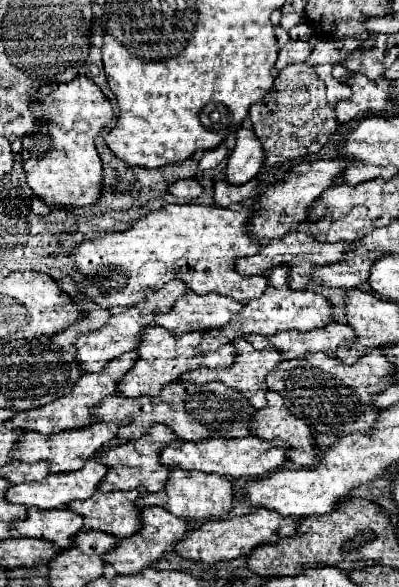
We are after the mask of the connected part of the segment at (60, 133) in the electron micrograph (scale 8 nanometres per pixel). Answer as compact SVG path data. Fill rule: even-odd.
M76 76L64 84L46 84L38 88L30 102L32 116L44 126L36 132L22 138L22 162L28 174L28 184L38 198L42 198L48 206L90 206L98 200L100 182L102 182L102 160L96 152L94 138L102 132L114 118L112 104L104 96L104 92L86 76Z

